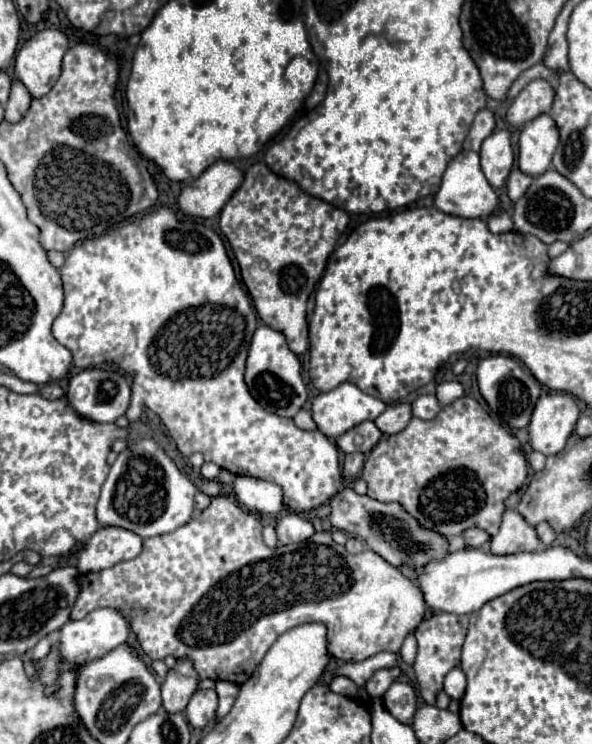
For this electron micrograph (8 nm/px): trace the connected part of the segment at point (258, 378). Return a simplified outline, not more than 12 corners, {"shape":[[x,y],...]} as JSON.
{"shape":[[269,326],[253,334],[245,384],[277,416],[307,400],[301,364]]}

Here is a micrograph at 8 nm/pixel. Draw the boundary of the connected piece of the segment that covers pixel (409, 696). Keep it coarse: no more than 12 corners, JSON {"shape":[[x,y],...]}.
{"shape":[[393,682],[383,694],[387,712],[411,724],[417,710],[415,690]]}

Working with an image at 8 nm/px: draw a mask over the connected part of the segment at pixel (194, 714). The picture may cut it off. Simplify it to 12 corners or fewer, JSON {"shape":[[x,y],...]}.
{"shape":[[197,690],[185,708],[193,728],[215,718],[215,690]]}

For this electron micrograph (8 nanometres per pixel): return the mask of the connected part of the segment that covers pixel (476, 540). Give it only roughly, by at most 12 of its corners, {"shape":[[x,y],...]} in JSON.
{"shape":[[481,528],[463,532],[467,548],[479,548],[491,538]]}

